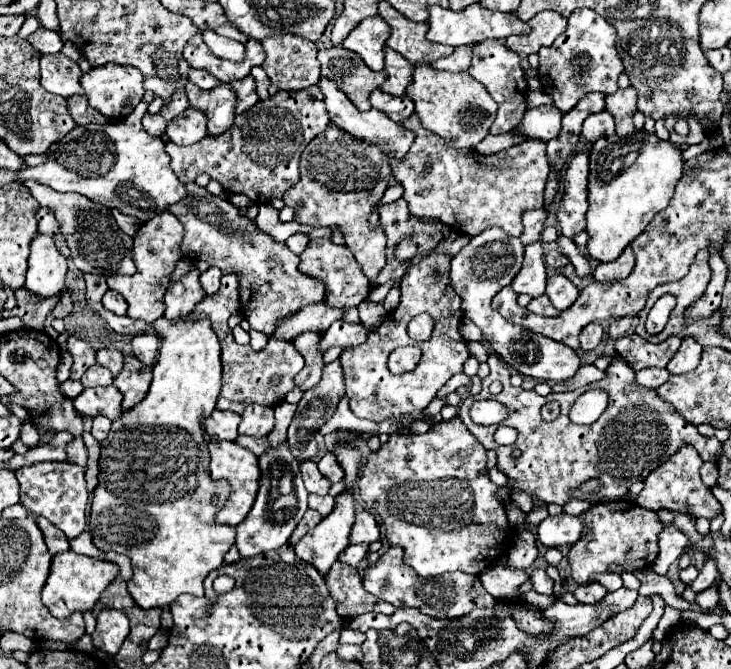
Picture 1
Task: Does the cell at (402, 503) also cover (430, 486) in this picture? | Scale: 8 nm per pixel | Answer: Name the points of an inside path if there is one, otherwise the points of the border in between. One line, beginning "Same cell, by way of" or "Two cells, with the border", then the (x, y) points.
Same cell, by way of (417, 494)

